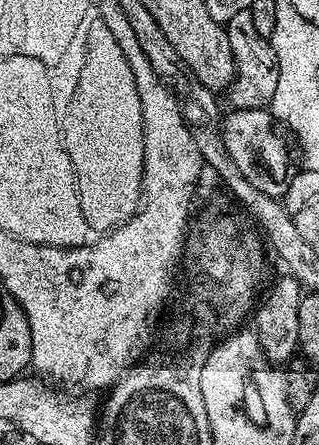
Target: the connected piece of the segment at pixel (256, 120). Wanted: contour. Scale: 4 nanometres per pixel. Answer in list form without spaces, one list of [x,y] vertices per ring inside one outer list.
[[[267,108],[257,110],[230,111],[231,115],[224,117],[221,122],[221,133],[227,158],[253,188],[261,188],[269,196],[282,199],[287,190],[289,169],[287,170],[287,146],[278,134],[277,123]]]

